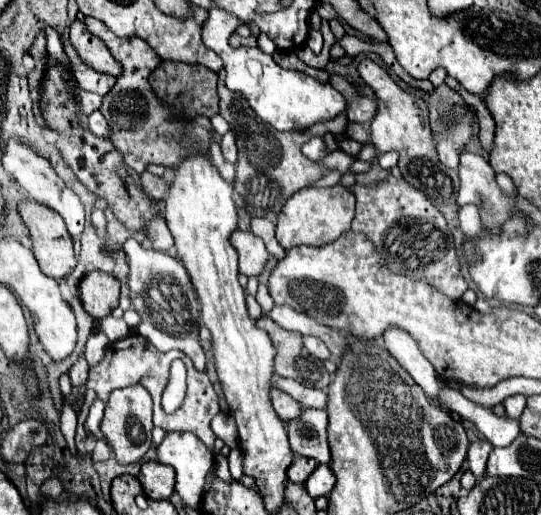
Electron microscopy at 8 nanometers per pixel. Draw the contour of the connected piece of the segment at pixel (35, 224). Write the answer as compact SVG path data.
M31 198L21 200L17 210L19 210L19 216L21 216L21 220L25 222L25 226L29 230L31 248L33 248L33 254L35 254L41 270L47 276L55 278L55 280L65 278L67 274L71 274L71 270L75 268L77 260L75 260L75 254L73 254L73 242L71 242L71 236L69 236L69 232L65 228L63 218L55 210L51 210L49 206L41 204L37 200L31 200Z

